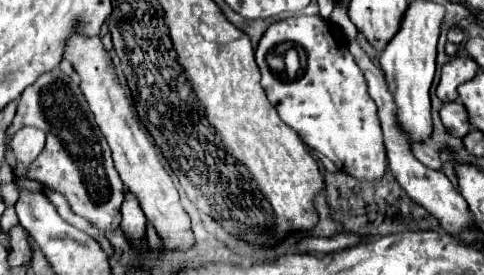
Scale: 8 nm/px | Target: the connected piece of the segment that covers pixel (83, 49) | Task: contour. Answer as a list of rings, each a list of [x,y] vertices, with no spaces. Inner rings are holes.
[[[72,35],[64,55],[74,65],[76,73],[82,79],[80,89],[94,113],[96,125],[100,127],[100,131],[104,133],[104,137],[112,149],[114,167],[120,173],[122,183],[138,197],[140,207],[142,207],[146,219],[150,221],[150,225],[156,229],[158,237],[162,239],[164,249],[170,253],[190,251],[196,245],[196,237],[190,227],[190,217],[180,203],[180,197],[178,197],[178,191],[176,191],[172,179],[168,177],[168,173],[164,171],[164,167],[160,163],[156,145],[152,143],[150,135],[140,129],[140,123],[134,117],[134,111],[130,109],[130,103],[122,91],[122,87],[116,83],[114,67],[110,63],[108,53],[102,47],[100,37],[88,39],[82,35]]]

